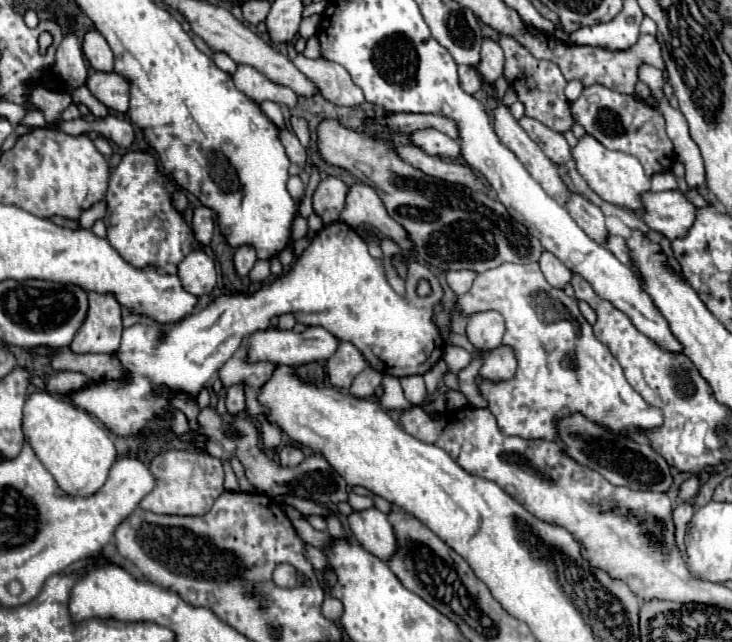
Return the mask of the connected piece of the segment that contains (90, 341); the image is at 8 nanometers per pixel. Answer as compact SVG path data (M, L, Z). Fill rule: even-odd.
M88 293L88 301L88 315L70 349L74 353L114 353L120 345L122 307L112 295Z

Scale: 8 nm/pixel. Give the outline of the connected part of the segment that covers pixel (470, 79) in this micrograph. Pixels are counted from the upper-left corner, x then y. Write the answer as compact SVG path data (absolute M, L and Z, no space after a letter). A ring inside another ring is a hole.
M460 65L460 67L458 67L458 75L460 75L462 89L464 89L466 93L474 95L474 93L478 93L478 91L482 89L482 81L480 81L480 77L478 77L478 73L476 73L474 67Z

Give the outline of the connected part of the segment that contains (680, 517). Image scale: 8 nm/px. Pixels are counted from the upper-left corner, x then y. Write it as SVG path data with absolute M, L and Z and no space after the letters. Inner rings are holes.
M688 503L678 505L676 511L674 511L674 525L676 525L676 529L678 529L678 533L676 533L676 541L678 541L678 547L682 549L682 553L684 553L682 535L684 535L684 531L686 531L686 525L688 525L692 513L694 513L694 509L692 509L692 505L688 505Z

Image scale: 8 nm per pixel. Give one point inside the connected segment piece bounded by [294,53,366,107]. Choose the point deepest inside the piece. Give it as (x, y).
(333, 82)

